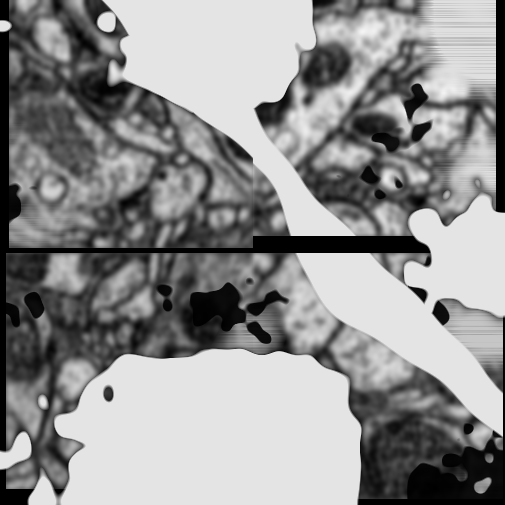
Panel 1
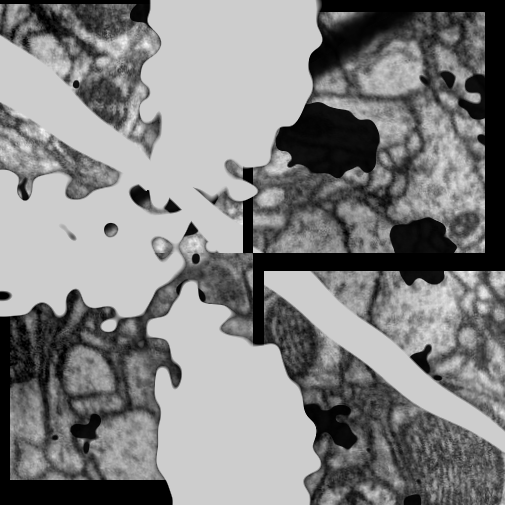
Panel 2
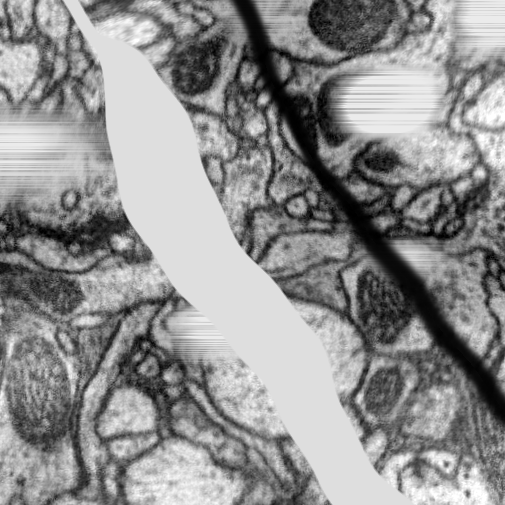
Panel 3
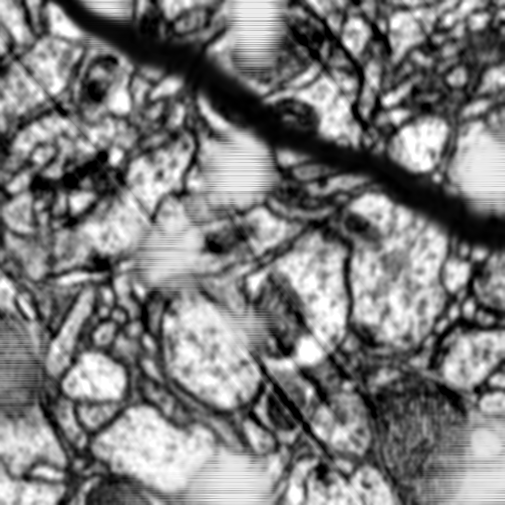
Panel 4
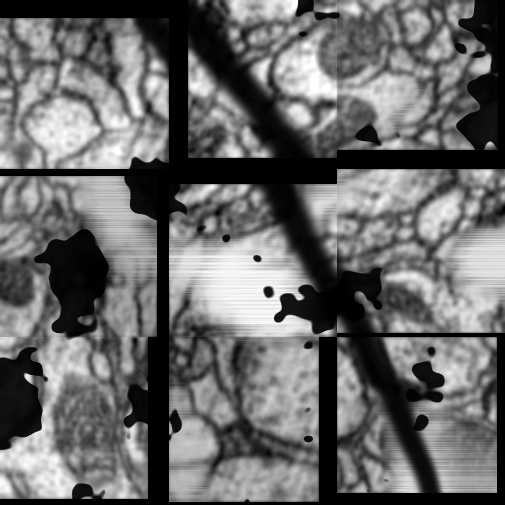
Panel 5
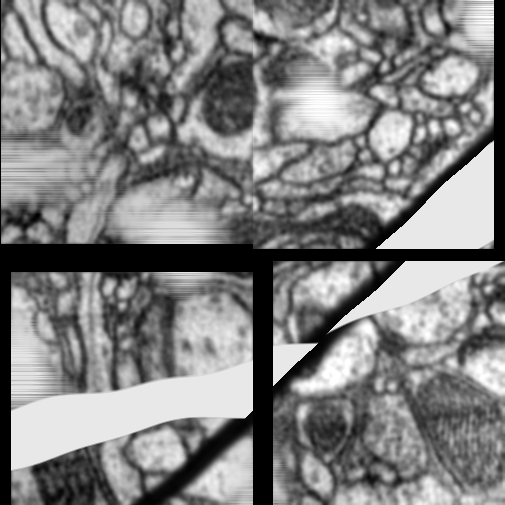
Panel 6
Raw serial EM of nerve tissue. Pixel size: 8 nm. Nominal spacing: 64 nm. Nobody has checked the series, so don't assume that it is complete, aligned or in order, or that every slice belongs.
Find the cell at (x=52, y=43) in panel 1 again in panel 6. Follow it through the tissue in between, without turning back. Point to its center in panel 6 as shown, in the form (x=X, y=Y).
(x=71, y=29)

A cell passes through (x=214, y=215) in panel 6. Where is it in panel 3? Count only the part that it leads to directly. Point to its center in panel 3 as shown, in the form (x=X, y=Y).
(x=290, y=177)

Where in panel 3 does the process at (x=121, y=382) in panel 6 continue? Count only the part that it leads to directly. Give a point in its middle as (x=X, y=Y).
(x=149, y=370)

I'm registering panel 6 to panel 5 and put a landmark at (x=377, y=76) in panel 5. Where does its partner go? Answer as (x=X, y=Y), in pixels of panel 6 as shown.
(x=328, y=31)

